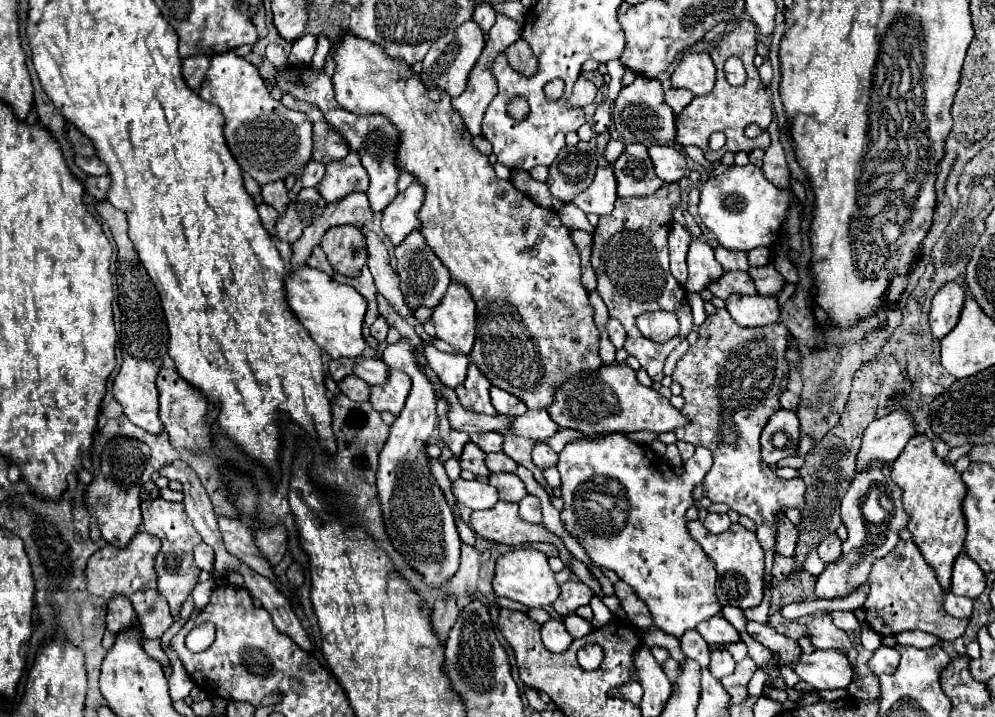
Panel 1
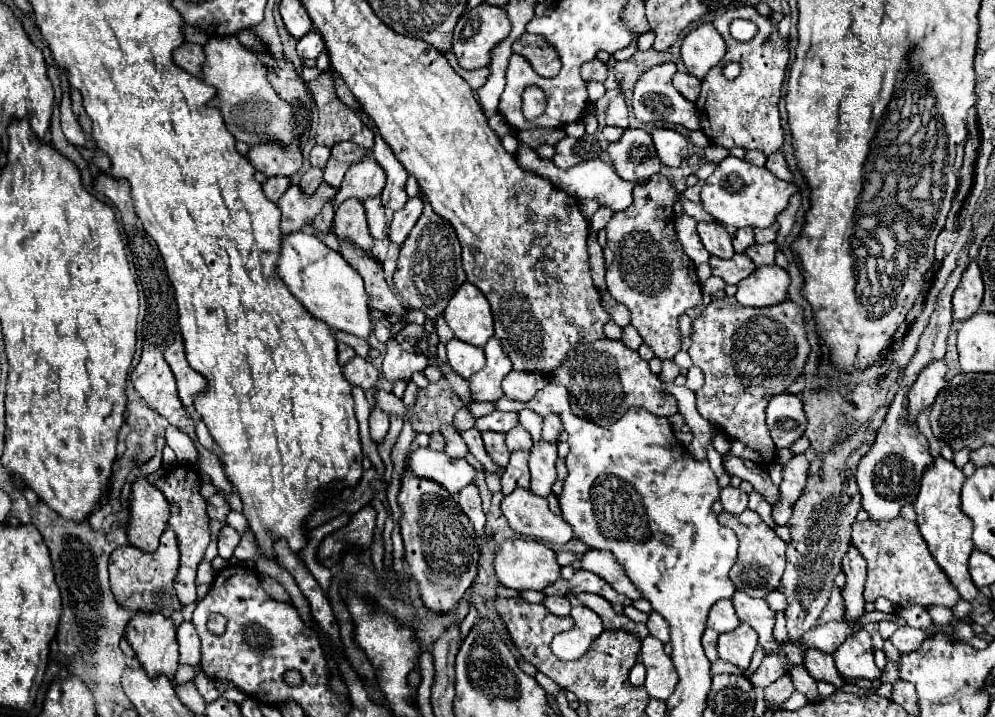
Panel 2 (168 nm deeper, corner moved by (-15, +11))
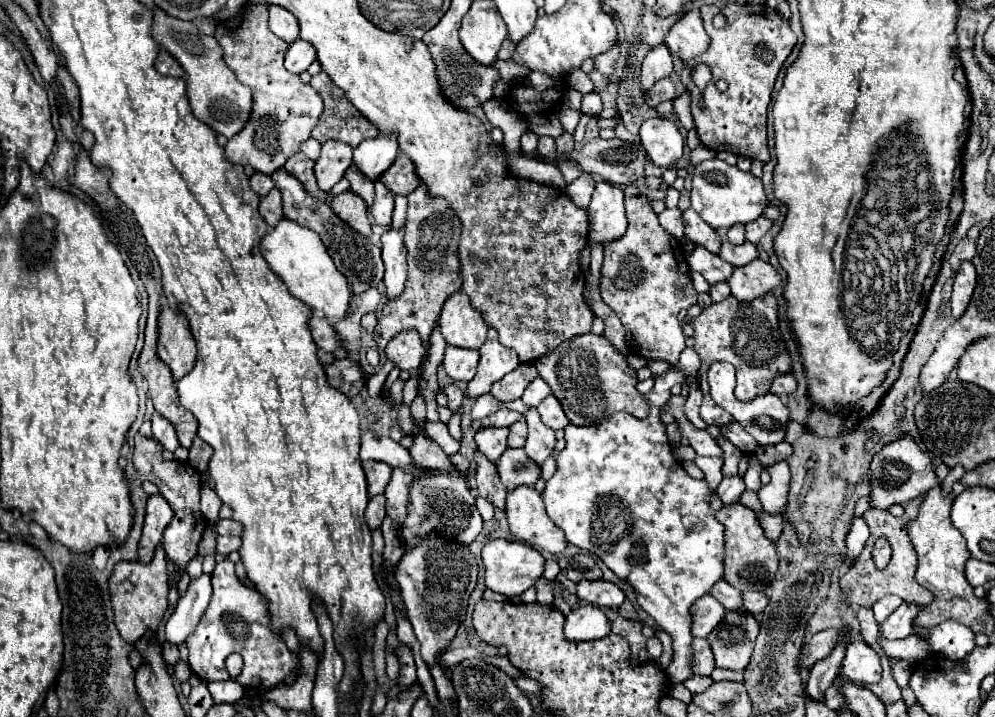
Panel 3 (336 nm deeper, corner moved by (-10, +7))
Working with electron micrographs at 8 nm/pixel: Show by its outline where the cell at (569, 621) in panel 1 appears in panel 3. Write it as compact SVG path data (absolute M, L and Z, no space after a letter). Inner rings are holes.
M582 604L570 610L564 624L564 634L568 640L598 640L611 632L608 616L592 604Z

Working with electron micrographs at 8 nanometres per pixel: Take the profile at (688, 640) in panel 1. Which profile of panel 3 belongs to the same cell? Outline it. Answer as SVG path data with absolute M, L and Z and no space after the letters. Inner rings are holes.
M704 638L692 640L692 674L710 676L714 670L714 656L710 650L710 644L706 644Z

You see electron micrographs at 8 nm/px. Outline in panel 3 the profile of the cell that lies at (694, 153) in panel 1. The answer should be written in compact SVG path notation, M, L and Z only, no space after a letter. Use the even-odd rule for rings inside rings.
M666 44L654 46L642 62L642 72L640 72L642 90L648 92L654 86L654 82L658 82L664 76L670 76L670 72L672 72L672 54L668 46Z

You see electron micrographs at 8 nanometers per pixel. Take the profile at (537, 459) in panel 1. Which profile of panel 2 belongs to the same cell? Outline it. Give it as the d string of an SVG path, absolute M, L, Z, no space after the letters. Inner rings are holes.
M557 416L543 418L543 438L549 442L559 442L559 436L563 432L563 424Z

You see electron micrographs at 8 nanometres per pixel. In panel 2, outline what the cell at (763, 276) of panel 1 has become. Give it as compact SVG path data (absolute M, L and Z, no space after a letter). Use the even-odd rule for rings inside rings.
M755 244L751 248L747 248L747 256L757 264L757 266L773 266L775 264L775 252L777 252L777 246L775 244Z

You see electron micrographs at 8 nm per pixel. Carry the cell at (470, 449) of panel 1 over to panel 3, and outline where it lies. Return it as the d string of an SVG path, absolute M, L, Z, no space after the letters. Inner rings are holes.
M480 428L476 432L476 444L478 450L490 460L496 462L502 452L508 448L506 440L508 440L508 428Z

